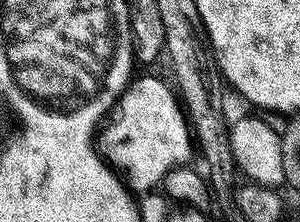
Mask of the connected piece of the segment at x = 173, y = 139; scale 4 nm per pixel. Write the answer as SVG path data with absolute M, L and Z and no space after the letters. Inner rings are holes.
M155 75L132 78L97 132L97 150L103 156L104 163L118 173L128 188L135 193L154 192L171 170L190 164L193 159L191 149L193 153L193 134L184 108L176 92L171 87L167 88Z

